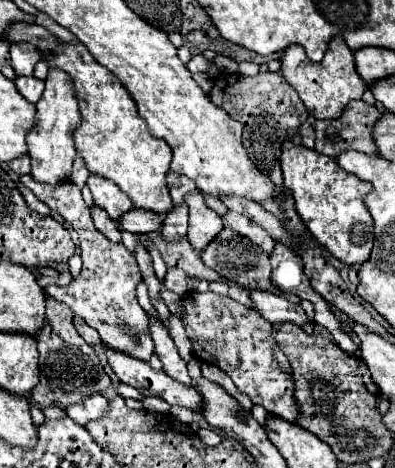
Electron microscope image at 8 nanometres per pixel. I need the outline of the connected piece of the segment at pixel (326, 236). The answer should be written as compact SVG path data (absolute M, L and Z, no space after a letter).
M292 141L282 143L280 165L284 187L292 193L296 211L312 237L338 261L346 265L362 265L370 257L374 241L374 223L364 205L364 197L372 191L372 187L356 175L340 169L336 159L320 155L304 145L294 145Z

